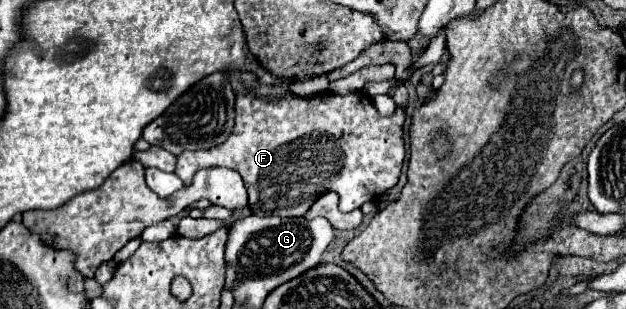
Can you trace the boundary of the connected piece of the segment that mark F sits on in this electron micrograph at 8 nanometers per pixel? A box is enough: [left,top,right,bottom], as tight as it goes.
[176,93,406,217]

